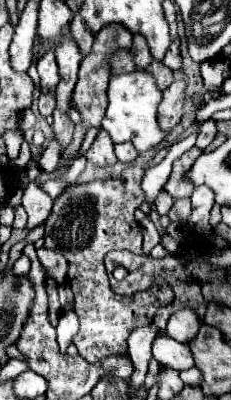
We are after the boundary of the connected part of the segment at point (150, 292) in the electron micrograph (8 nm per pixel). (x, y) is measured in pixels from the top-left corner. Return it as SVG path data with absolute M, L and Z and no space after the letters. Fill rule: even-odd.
M130 164L114 178L68 186L54 200L52 212L44 222L44 246L50 250L62 250L62 256L68 260L68 282L72 284L78 280L74 312L80 318L80 330L72 344L88 362L98 362L110 352L120 354L126 350L126 340L132 328L152 324L158 308L170 306L174 296L164 278L156 278L148 290L136 292L132 296L120 296L110 288L108 274L104 270L104 256L110 250L130 250L134 254L144 254L140 226L134 220L134 210L144 202L144 192L140 188L142 174L144 170L140 166Z

